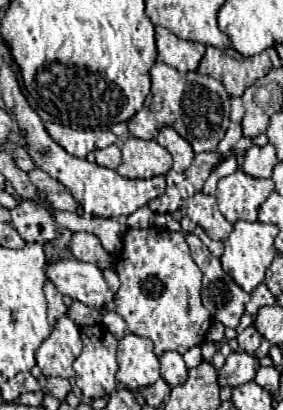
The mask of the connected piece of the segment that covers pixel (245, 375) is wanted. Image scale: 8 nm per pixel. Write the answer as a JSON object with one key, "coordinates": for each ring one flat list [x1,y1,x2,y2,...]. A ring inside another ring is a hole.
{"coordinates":[[233,351,225,359,225,365,217,371,217,385,219,387,245,385,245,383,249,383,255,377,257,367,259,367,259,361,253,355,243,353,243,351,241,353]]}

